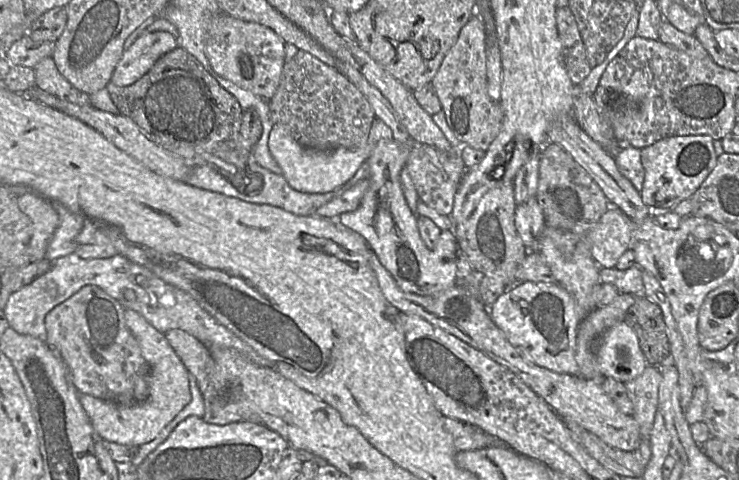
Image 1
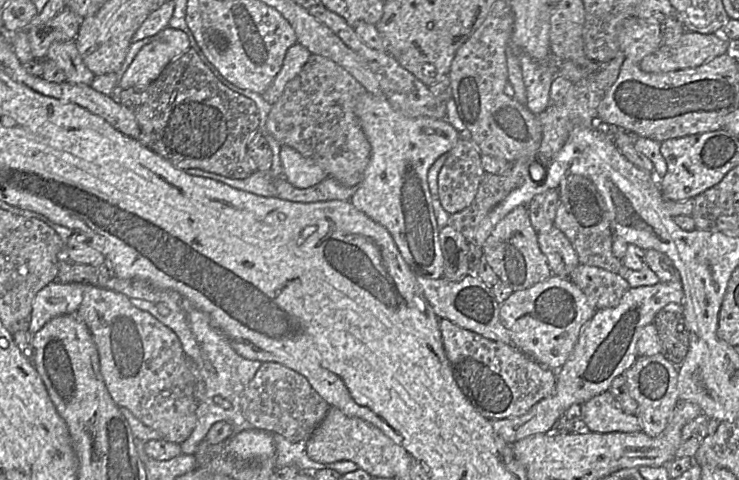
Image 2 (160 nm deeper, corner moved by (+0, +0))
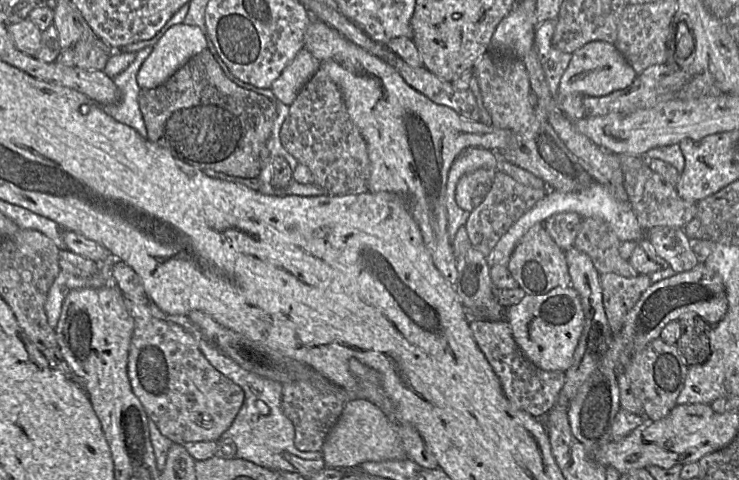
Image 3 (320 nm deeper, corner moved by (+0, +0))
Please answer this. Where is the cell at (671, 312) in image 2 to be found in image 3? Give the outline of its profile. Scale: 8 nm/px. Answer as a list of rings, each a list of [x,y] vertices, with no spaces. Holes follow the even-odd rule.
[[[686,314],[678,319],[681,334],[675,343],[688,367],[704,363],[710,356],[710,332],[712,325],[700,316]]]

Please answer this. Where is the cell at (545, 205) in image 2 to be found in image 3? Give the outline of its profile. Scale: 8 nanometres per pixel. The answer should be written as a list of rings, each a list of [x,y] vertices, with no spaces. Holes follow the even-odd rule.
[[[562,212],[550,216],[542,225],[554,242],[566,251],[574,246],[582,219],[576,212]]]

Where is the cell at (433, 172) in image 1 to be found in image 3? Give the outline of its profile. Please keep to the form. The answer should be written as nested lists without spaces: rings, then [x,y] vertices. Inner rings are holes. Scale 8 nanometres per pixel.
[[[477,169],[463,175],[456,185],[457,205],[468,212],[479,206],[491,187],[494,174],[492,170]]]

